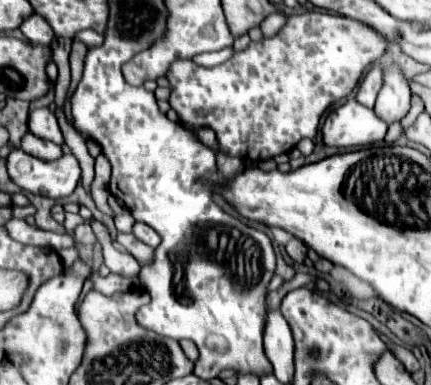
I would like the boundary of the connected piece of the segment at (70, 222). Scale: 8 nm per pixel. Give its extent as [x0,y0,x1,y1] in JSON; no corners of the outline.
[63,212,95,236]

